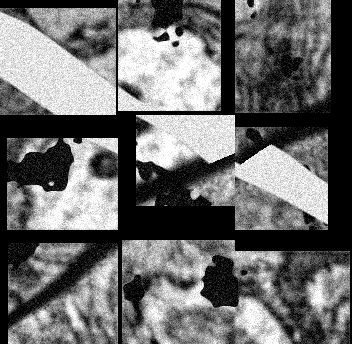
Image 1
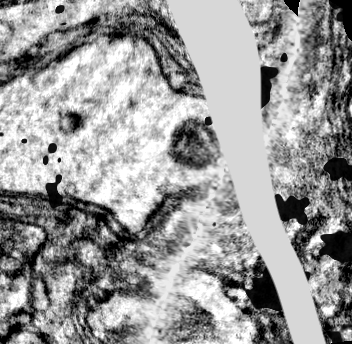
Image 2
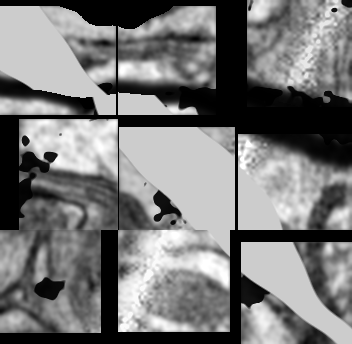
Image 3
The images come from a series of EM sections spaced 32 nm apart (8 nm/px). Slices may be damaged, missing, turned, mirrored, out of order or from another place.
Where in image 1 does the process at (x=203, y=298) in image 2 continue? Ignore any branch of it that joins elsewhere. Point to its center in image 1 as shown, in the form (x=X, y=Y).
(x=229, y=336)

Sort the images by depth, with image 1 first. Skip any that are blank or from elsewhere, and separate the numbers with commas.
1, 3, 2

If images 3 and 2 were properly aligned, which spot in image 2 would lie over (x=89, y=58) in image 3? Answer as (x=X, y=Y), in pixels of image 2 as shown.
(x=73, y=46)

